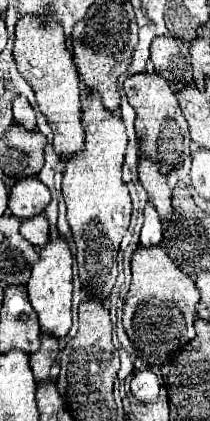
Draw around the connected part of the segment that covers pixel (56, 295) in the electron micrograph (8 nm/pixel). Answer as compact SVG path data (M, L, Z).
M52 233L48 245L38 253L38 261L32 265L32 277L26 285L30 303L38 313L40 327L44 333L64 337L72 325L72 255L66 237Z

